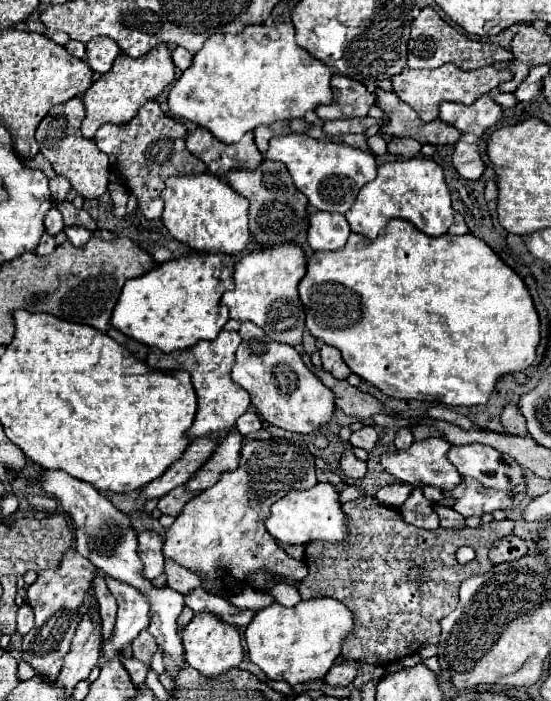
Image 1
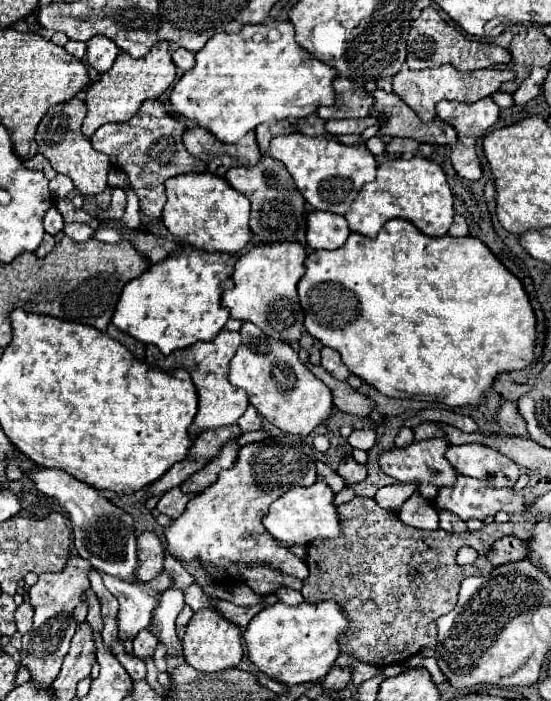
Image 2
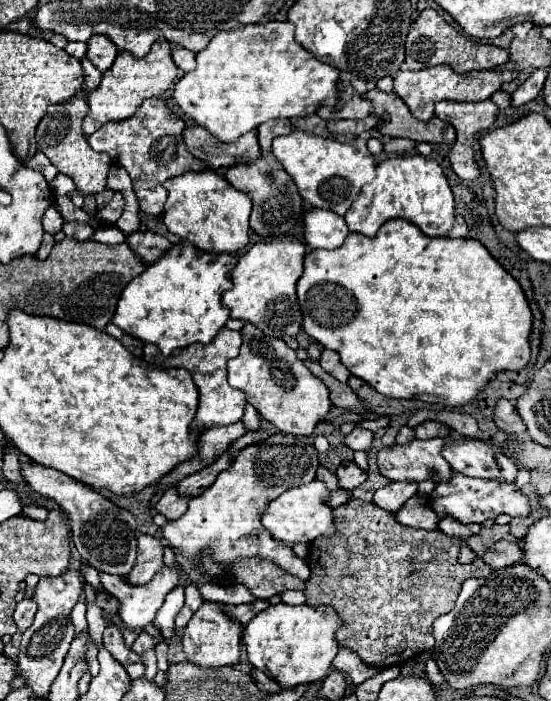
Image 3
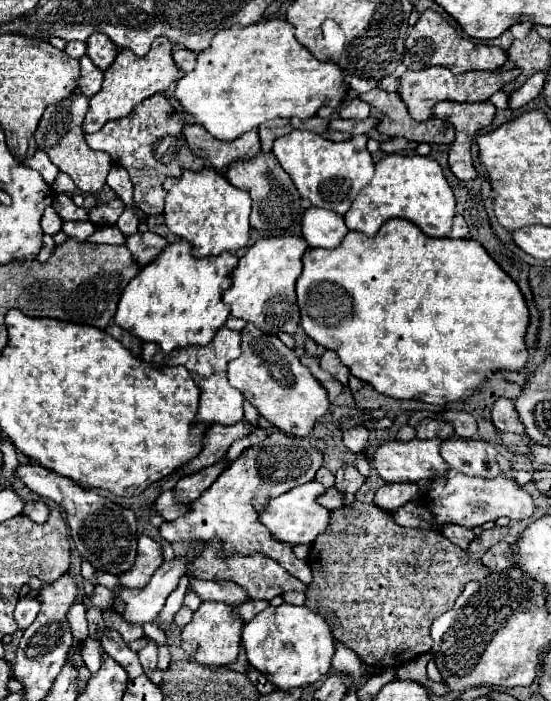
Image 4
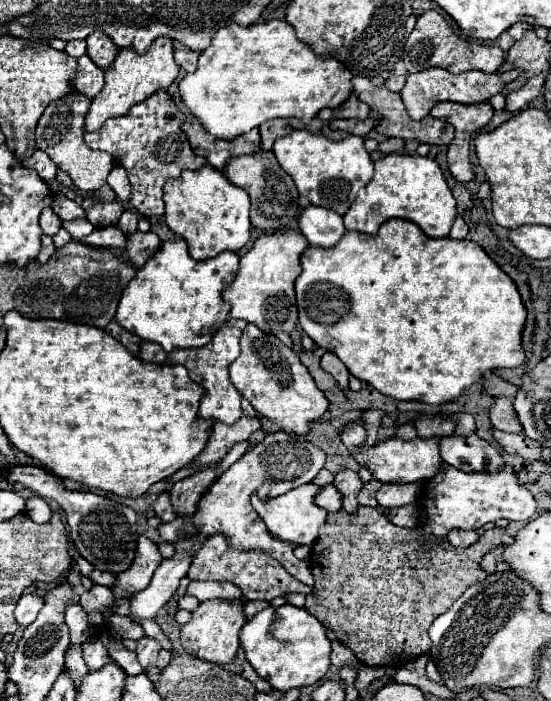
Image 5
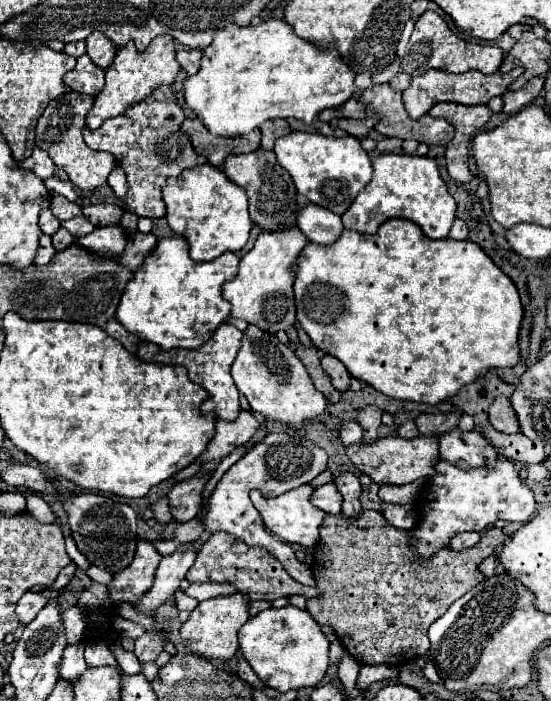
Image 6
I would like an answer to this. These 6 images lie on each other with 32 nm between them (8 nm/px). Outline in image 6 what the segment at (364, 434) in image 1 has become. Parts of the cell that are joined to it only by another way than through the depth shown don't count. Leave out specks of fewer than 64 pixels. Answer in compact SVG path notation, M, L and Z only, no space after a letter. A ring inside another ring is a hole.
M342 420L340 426L338 426L338 432L340 432L340 440L346 446L362 442L362 428L360 428L360 424L356 420Z

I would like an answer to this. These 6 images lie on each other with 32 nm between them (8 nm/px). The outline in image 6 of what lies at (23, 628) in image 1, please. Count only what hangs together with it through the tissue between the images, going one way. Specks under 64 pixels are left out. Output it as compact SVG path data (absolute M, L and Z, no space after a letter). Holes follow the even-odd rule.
M26 592L16 606L16 614L18 614L20 622L30 624L38 616L38 612L46 606L46 602L48 602L48 598L42 596L40 592Z

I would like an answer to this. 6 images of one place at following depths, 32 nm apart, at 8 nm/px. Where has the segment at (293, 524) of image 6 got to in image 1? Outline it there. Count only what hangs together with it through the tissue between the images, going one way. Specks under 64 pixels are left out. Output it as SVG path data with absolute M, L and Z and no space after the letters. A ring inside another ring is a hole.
M318 482L310 490L290 490L272 504L270 516L264 520L266 530L282 544L308 544L314 540L338 542L346 538L346 514L338 502L338 492L328 482Z

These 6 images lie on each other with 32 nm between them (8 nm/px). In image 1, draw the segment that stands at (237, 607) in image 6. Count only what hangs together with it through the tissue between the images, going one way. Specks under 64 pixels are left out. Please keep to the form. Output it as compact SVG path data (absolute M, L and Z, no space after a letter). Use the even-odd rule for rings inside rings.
M210 612L194 614L190 624L182 630L182 646L184 646L186 662L198 672L202 672L204 676L218 676L228 668L236 668L244 658L244 648L242 648L238 628L232 624L226 624L224 620L220 620Z

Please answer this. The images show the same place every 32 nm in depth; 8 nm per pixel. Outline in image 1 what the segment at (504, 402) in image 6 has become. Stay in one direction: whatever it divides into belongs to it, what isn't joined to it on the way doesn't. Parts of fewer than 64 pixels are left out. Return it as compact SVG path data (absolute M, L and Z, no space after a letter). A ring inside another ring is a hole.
M506 404L502 414L500 414L500 422L504 426L504 432L506 434L512 434L512 436L528 436L528 430L526 430L526 420L524 416L520 416L520 410L516 404Z

